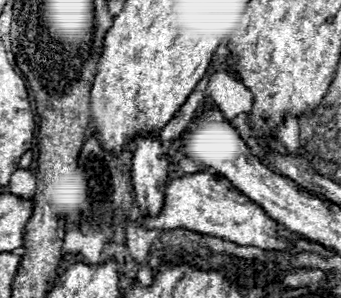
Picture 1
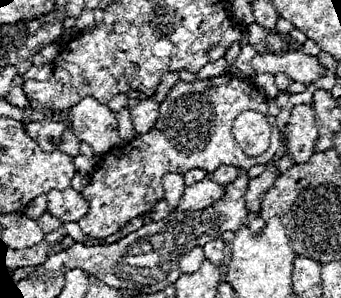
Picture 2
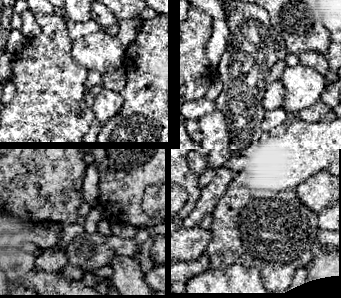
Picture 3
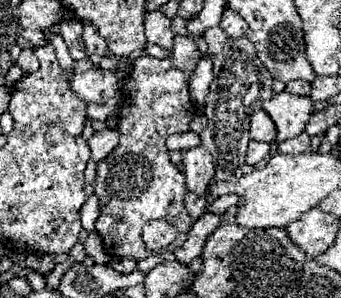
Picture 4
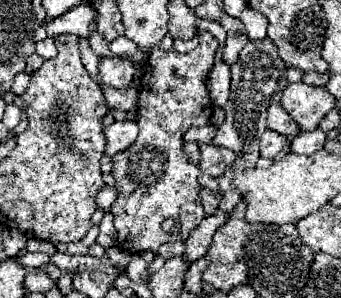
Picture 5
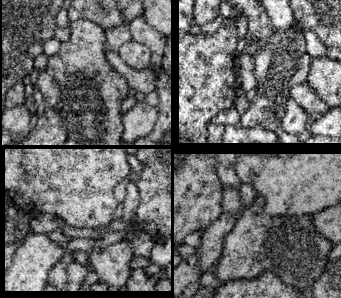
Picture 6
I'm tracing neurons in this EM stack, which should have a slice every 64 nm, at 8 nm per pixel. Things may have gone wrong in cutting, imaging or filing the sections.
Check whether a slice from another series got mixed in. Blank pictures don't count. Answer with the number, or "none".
1

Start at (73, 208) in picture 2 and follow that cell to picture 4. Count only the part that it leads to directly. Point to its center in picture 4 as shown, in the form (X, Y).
(158, 29)

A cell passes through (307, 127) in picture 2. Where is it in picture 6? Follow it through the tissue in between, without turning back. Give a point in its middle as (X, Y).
(182, 282)

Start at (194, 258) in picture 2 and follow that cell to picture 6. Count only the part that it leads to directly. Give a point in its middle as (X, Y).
(310, 102)

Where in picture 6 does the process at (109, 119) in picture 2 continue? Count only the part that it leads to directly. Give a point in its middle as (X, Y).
(137, 56)

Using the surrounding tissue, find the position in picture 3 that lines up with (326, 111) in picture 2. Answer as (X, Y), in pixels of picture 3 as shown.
(177, 274)

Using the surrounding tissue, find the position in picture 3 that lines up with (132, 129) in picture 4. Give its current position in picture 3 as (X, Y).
(136, 92)

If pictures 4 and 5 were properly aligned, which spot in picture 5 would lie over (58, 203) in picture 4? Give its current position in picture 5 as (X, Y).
(74, 192)

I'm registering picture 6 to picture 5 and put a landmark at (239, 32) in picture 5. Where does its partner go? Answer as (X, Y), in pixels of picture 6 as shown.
(264, 13)

